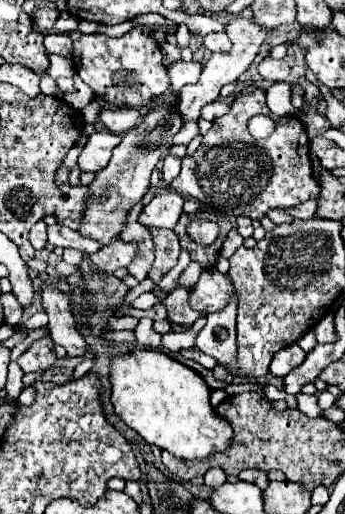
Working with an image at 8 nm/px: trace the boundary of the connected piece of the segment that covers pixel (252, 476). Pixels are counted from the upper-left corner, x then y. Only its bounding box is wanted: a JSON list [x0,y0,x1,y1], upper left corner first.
[238,469,268,489]

